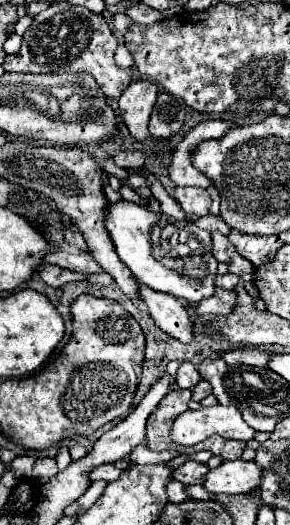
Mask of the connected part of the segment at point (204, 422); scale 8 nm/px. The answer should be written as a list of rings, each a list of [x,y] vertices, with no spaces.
[[[220,403],[212,407],[202,407],[198,411],[188,409],[174,421],[172,427],[172,441],[184,447],[204,441],[210,435],[248,441],[256,435],[256,431],[242,419],[236,407],[226,407]]]

